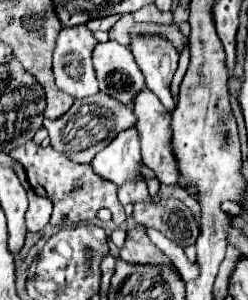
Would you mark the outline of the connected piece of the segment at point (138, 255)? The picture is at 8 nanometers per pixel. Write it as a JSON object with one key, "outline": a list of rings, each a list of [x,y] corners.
{"outline":[[[142,226],[128,230],[126,244],[120,250],[120,258],[130,262],[130,264],[166,264],[166,266],[172,266],[172,262],[148,240],[146,230]]]}

